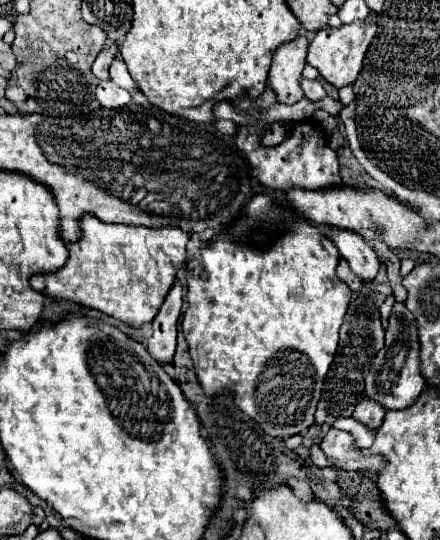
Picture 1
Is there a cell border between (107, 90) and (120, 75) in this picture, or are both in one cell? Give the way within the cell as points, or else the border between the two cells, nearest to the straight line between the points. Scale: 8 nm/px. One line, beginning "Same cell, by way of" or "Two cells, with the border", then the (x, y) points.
Two cells, with the border (110, 79), (113, 80), (113, 82), (115, 82), (117, 86), (120, 86), (121, 88), (124, 88), (125, 90), (128, 90), (130, 93), (133, 94)

